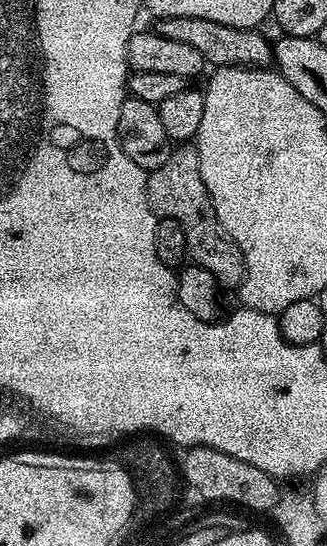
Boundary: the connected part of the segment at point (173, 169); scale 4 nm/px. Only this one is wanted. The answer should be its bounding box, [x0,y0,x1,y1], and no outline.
[146,143,246,290]

